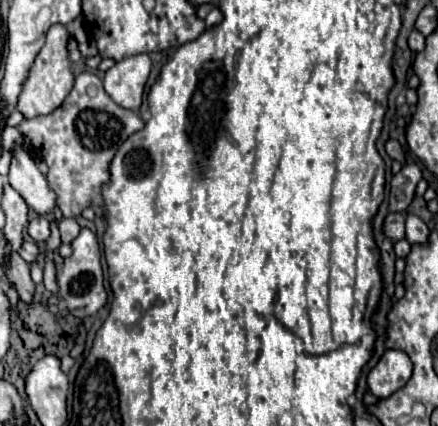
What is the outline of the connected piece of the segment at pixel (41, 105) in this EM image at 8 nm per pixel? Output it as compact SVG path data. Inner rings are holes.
M53 24L49 28L45 46L37 54L37 58L35 58L31 70L29 70L27 82L23 86L23 92L19 96L17 110L25 118L35 118L39 114L51 114L55 108L59 108L63 104L65 96L71 92L71 88L73 88L73 72L71 72L71 60L69 60L69 50L67 50L67 42L69 40L71 40L71 32L63 24Z

